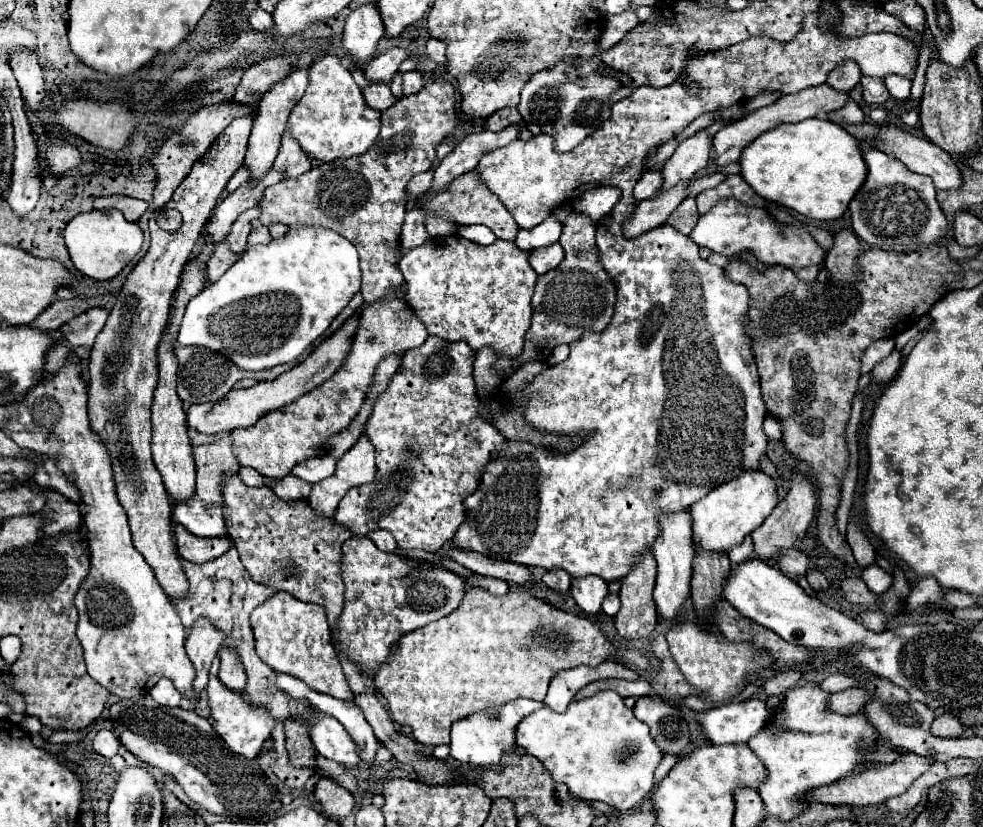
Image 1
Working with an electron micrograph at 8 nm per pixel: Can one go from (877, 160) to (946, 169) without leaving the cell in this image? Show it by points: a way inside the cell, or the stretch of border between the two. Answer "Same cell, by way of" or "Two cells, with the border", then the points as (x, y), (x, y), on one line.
Two cells, with the border (869, 144), (890, 155), (895, 155), (914, 173), (931, 177), (937, 190)

